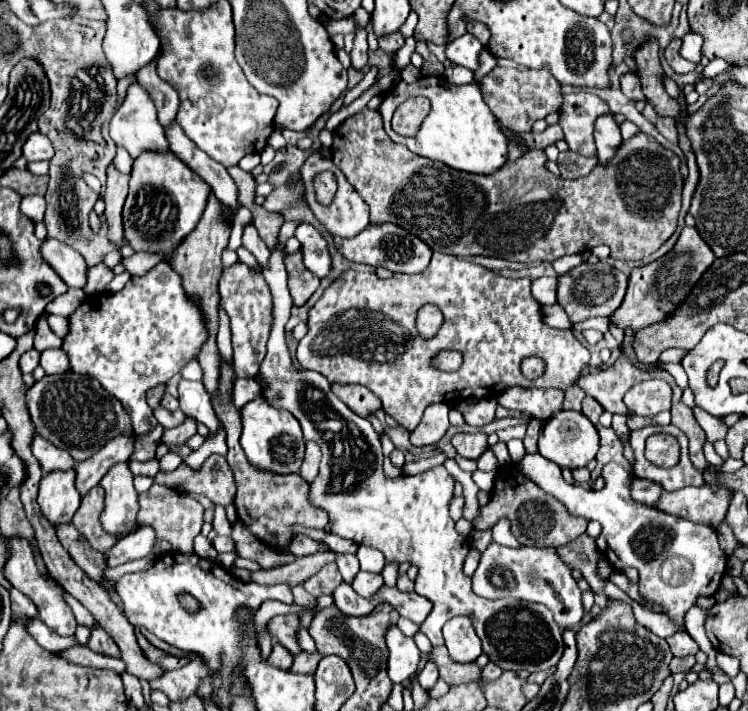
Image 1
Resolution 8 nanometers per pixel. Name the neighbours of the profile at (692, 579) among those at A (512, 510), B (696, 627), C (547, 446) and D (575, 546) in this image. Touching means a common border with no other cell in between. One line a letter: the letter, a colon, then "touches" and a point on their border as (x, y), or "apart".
A: touches (549, 494)
B: touches (685, 615)
C: touches (548, 460)
D: touches (599, 549)

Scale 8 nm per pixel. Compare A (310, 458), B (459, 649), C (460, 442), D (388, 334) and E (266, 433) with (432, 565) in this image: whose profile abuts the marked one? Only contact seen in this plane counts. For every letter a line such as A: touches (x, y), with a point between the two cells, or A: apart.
A: touches (320, 456)
B: touches (472, 625)
C: apart
D: touches (312, 369)
E: touches (289, 412)

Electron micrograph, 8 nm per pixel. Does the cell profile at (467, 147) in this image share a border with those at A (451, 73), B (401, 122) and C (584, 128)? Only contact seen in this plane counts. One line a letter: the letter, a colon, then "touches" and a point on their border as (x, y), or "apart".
A: touches (456, 84)
B: touches (421, 121)
C: apart

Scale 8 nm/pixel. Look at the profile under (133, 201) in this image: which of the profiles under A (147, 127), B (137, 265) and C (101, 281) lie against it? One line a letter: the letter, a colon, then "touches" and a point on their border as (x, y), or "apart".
A: touches (151, 151)
B: touches (151, 252)
C: apart

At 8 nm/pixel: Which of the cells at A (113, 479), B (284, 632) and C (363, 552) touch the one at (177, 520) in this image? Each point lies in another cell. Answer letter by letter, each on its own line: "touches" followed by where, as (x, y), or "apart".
A: touches (138, 510)
B: apart
C: apart

